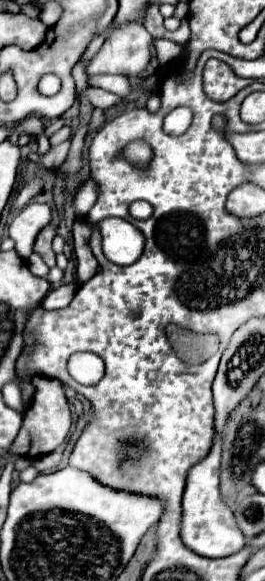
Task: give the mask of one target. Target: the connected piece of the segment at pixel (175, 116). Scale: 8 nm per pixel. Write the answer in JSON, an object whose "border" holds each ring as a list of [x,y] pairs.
{"border":[[[178,107],[172,110],[164,119],[163,130],[172,136],[183,134],[191,125],[192,111],[187,107]]]}

